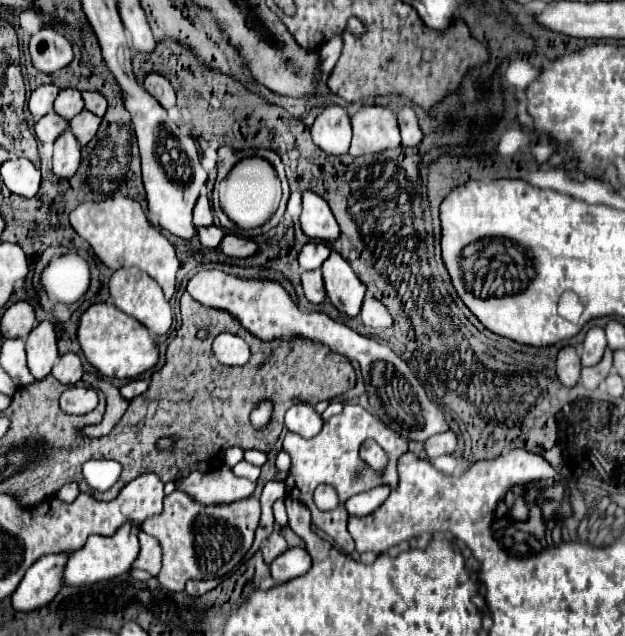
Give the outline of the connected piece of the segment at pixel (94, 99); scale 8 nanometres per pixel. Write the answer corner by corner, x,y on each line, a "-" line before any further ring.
82,92
82,98
84,98
84,108
90,110
92,114
96,116
104,116
106,112
106,98
100,94
100,92

